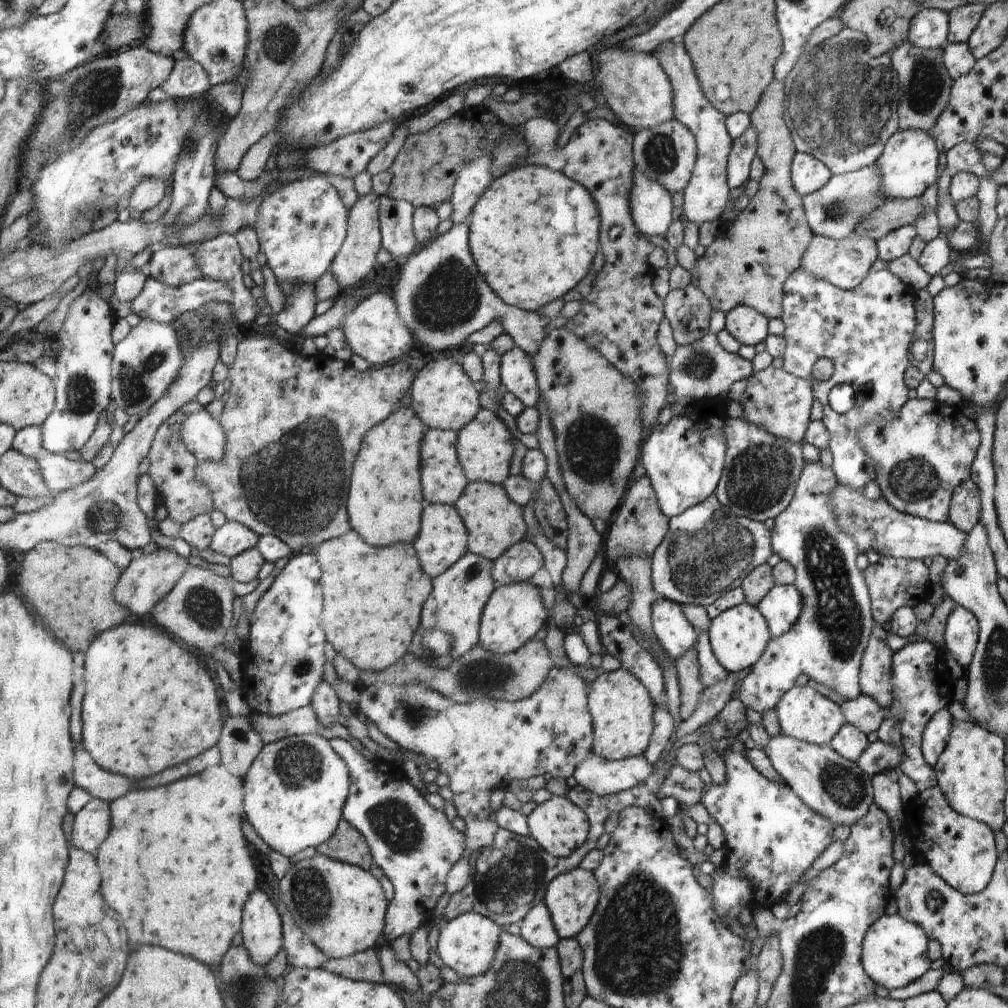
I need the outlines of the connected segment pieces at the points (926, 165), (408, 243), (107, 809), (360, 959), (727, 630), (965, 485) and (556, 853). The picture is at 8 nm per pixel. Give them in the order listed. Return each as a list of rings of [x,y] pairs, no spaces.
[[[900,128],[886,145],[886,150],[873,166],[882,173],[883,198],[919,198],[938,178],[938,148],[929,132]]]
[[[379,198],[379,228],[383,232],[383,246],[394,256],[393,262],[403,266],[418,248],[413,232],[414,207],[401,199]]]
[[[93,798],[75,818],[72,844],[92,854],[98,854],[98,848],[102,846],[102,832],[110,834],[112,822],[111,802]]]
[[[369,948],[366,952],[357,952],[346,958],[328,958],[320,970],[333,972],[338,976],[348,977],[355,981],[380,982],[389,984],[382,973],[382,966],[377,950]]]
[[[746,602],[722,612],[713,619],[707,634],[713,654],[720,665],[729,674],[738,674],[744,668],[755,667],[762,659],[763,653],[767,651],[768,640],[771,640],[768,626],[766,618],[759,609]]]
[[[967,479],[954,490],[951,505],[951,520],[955,528],[966,534],[973,531],[979,524],[982,512],[982,494],[979,486]]]
[[[553,795],[547,802],[536,806],[536,808],[532,810],[532,813],[528,814],[527,824],[530,832],[529,836],[532,836],[532,838],[536,840],[536,843],[552,857],[571,856],[574,853],[574,850],[577,850],[584,844],[589,834],[589,821],[584,815],[584,812],[564,795]]]

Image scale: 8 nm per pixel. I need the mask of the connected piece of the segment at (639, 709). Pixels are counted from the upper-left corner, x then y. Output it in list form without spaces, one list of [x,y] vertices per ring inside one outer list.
[[[620,668],[613,672],[603,671],[590,685],[590,710],[594,722],[594,753],[598,757],[616,761],[629,757],[640,757],[649,746],[654,732],[655,708],[648,690],[630,672]]]

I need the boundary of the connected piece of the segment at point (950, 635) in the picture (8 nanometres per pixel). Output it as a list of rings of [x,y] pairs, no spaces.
[[[958,604],[954,606],[946,622],[945,646],[965,672],[975,654],[979,624],[980,622],[969,609]]]

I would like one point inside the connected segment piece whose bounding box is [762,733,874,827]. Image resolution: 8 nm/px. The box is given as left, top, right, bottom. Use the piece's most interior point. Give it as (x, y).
(837, 788)

